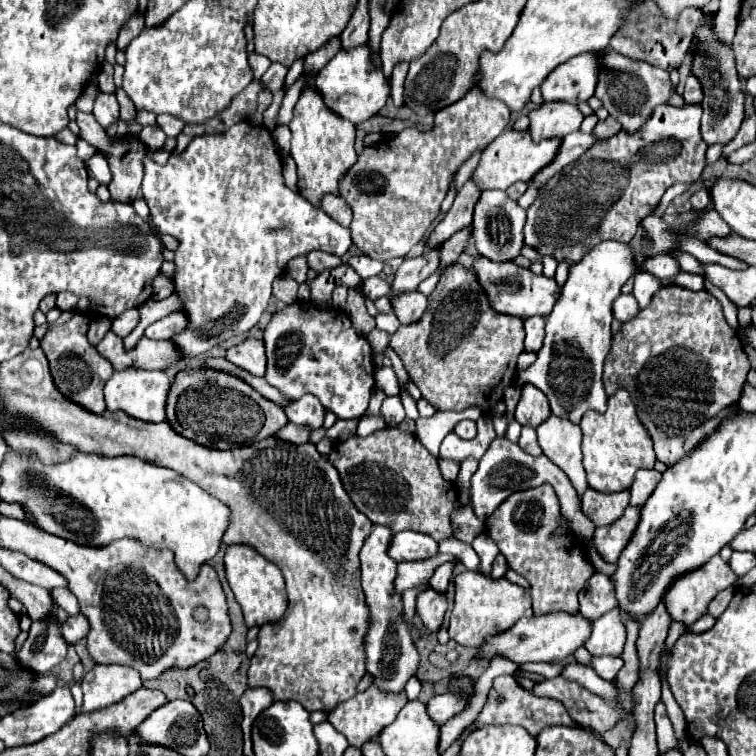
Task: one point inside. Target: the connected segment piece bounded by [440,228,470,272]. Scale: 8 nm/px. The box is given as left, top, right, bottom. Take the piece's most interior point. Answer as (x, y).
(449, 253)

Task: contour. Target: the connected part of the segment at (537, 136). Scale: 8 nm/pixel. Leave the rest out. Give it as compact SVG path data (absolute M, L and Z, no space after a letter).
M544 102L540 108L534 108L530 114L530 136L532 142L548 138L564 138L570 132L580 130L584 114L578 106L568 102Z

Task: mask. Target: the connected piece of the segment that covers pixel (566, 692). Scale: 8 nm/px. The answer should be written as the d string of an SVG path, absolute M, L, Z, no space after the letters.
M560 676L538 682L532 692L536 696L560 700L566 706L568 714L582 728L592 728L600 734L610 730L620 720L620 714L606 702L600 702L596 694L584 690L582 686L576 686L576 682L564 682L564 678Z

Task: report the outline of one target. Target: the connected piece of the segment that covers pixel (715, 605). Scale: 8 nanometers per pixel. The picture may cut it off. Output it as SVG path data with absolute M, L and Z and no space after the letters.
M726 588L726 590L722 590L722 592L708 604L708 614L712 614L714 618L718 618L718 616L726 610L726 606L730 604L732 594L734 594L734 588Z

